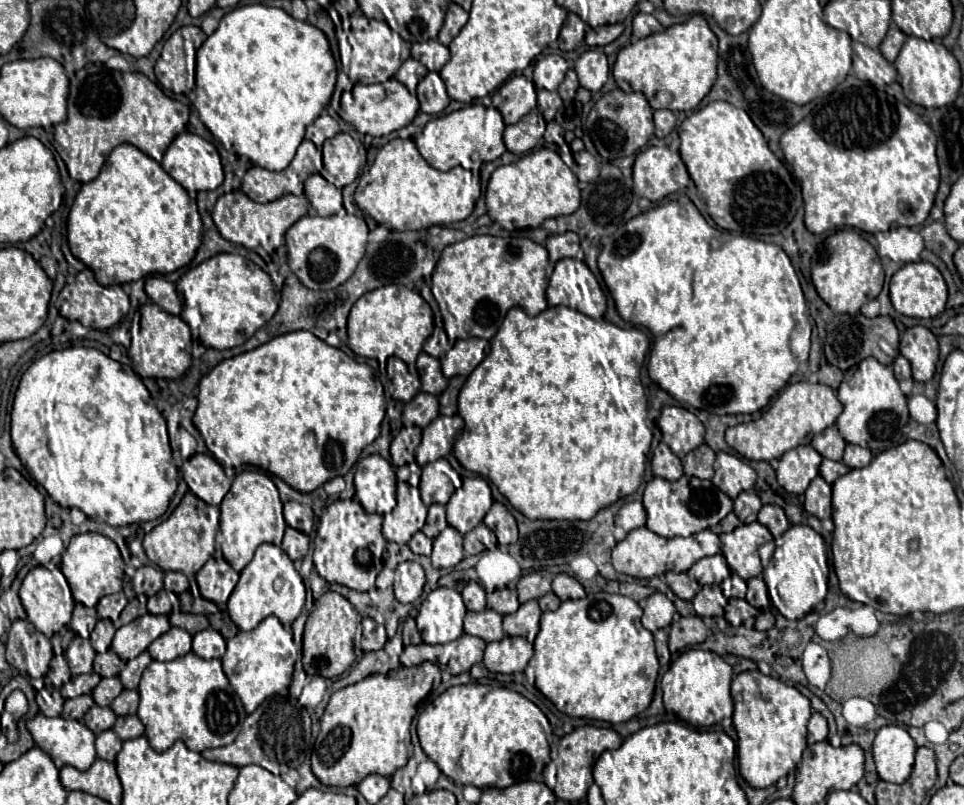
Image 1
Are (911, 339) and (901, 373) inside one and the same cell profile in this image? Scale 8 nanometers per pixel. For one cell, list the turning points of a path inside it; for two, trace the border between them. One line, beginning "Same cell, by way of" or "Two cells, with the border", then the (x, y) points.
Two cells, with the border (900, 354), (903, 355), (903, 357), (905, 357), (905, 359), (907, 359), (907, 361), (909, 361), (909, 363), (911, 364), (912, 380)

